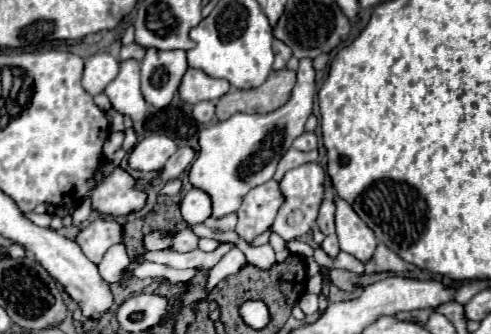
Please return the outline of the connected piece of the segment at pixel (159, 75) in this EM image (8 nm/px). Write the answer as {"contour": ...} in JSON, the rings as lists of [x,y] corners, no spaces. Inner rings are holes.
{"contour":[[[148,50],[142,60],[142,94],[154,108],[164,108],[174,98],[186,72],[184,50]]]}

